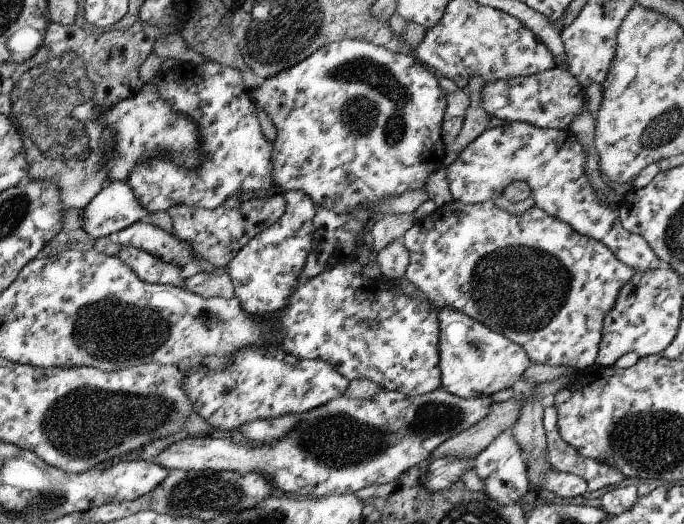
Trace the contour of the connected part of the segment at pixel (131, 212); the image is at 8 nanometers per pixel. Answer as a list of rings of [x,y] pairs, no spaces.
[[[112,180],[84,209],[82,216],[84,230],[96,241],[104,236],[113,237],[136,222],[147,220],[150,214],[146,206],[138,202],[128,182]]]

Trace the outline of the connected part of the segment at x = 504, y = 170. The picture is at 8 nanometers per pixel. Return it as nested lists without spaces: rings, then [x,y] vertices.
[[[510,122],[506,126],[489,128],[468,144],[458,154],[458,160],[446,167],[446,175],[453,201],[463,204],[494,201],[512,182],[526,182],[537,208],[570,224],[579,234],[602,242],[626,266],[638,272],[650,272],[664,266],[640,236],[632,235],[621,226],[616,206],[598,198],[584,170],[586,154],[570,130],[544,129],[526,122]]]

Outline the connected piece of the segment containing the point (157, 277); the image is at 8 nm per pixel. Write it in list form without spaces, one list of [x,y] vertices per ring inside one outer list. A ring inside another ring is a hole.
[[[120,246],[117,258],[124,260],[142,280],[160,285],[185,288],[188,278],[182,276],[184,267],[176,262],[166,262],[156,254],[148,254],[132,246]]]

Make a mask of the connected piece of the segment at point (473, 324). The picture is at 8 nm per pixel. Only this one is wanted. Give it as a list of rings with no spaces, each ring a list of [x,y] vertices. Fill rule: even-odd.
[[[440,308],[438,320],[440,320],[438,367],[442,372],[440,388],[453,396],[466,399],[492,397],[492,394],[500,390],[511,388],[523,377],[524,370],[532,365],[522,346],[511,342],[466,313]]]

